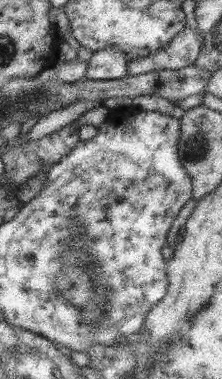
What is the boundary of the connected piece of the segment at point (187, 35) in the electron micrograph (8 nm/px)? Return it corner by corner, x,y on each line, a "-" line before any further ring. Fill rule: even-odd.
185,28
170,44
147,57
140,57
129,63
127,76
138,76
153,71
178,70
193,66
202,53
204,32
195,34
-
202,37
202,38
201,38

